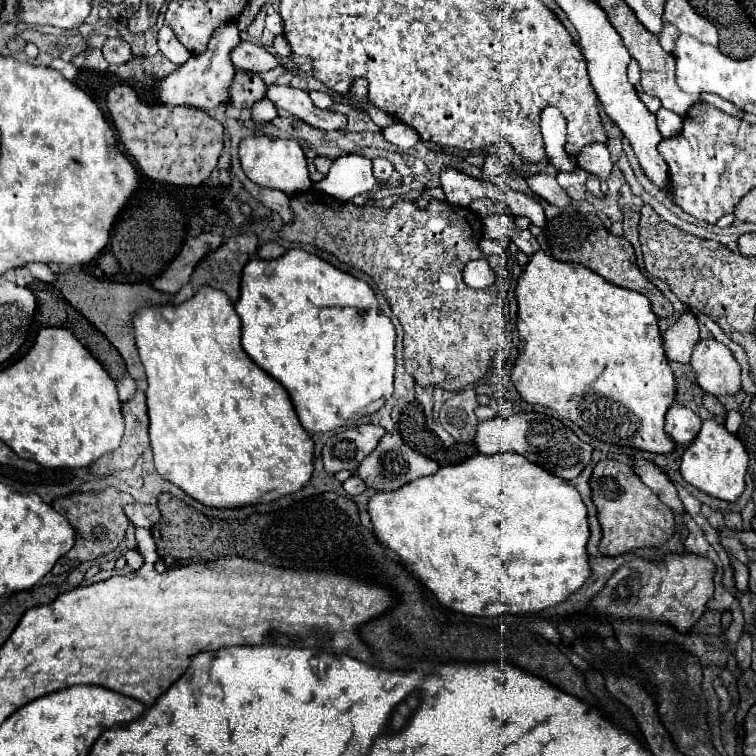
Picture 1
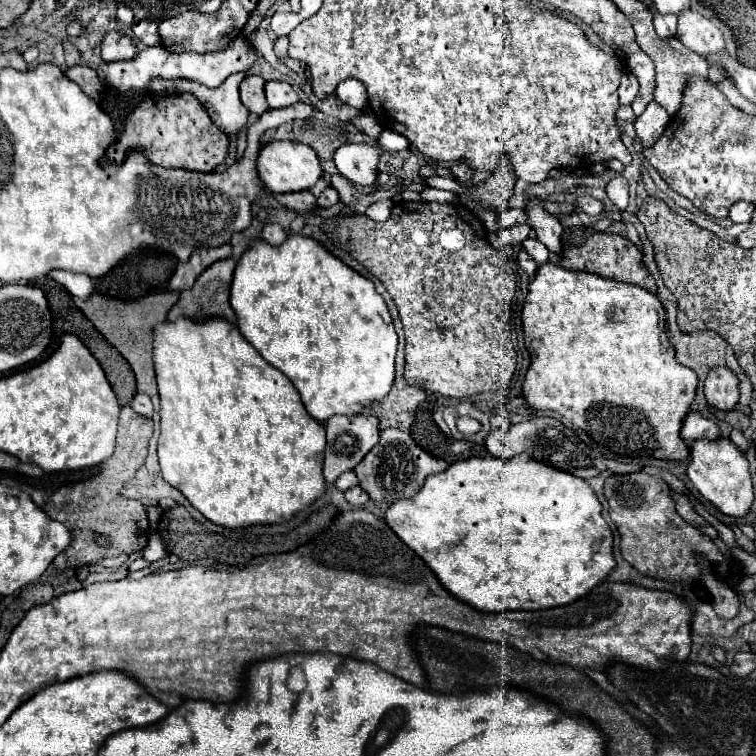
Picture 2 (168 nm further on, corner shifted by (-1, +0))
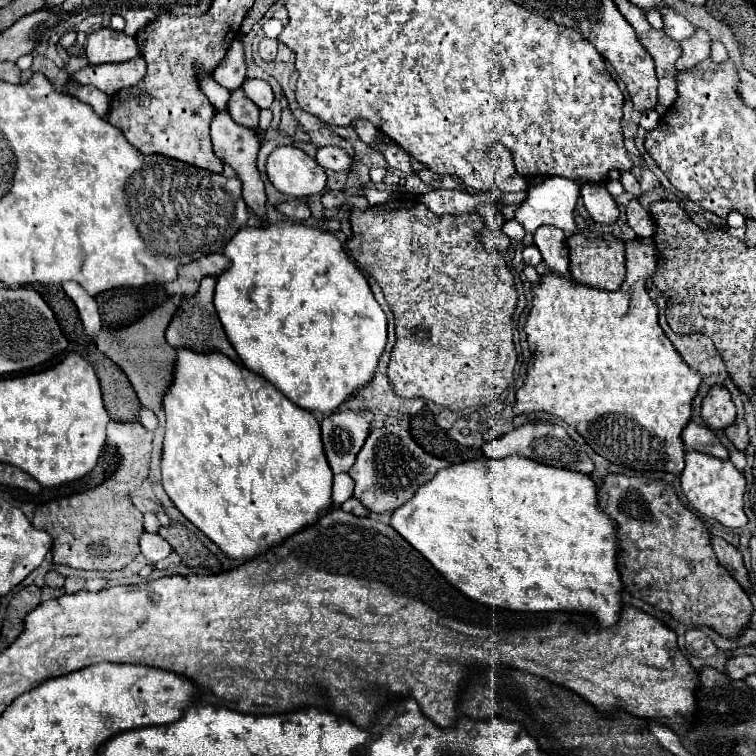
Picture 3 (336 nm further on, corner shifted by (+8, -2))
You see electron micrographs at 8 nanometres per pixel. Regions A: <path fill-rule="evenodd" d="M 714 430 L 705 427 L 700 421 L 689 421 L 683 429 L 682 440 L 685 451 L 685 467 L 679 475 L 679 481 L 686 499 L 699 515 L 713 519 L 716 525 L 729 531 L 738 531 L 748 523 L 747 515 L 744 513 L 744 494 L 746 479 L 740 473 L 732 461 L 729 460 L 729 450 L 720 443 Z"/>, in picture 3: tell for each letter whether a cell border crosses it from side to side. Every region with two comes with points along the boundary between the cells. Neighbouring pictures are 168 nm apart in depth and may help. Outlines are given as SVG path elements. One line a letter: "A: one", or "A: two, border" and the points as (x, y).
A: two, border (687, 452), (695, 450), (722, 460), (728, 460)

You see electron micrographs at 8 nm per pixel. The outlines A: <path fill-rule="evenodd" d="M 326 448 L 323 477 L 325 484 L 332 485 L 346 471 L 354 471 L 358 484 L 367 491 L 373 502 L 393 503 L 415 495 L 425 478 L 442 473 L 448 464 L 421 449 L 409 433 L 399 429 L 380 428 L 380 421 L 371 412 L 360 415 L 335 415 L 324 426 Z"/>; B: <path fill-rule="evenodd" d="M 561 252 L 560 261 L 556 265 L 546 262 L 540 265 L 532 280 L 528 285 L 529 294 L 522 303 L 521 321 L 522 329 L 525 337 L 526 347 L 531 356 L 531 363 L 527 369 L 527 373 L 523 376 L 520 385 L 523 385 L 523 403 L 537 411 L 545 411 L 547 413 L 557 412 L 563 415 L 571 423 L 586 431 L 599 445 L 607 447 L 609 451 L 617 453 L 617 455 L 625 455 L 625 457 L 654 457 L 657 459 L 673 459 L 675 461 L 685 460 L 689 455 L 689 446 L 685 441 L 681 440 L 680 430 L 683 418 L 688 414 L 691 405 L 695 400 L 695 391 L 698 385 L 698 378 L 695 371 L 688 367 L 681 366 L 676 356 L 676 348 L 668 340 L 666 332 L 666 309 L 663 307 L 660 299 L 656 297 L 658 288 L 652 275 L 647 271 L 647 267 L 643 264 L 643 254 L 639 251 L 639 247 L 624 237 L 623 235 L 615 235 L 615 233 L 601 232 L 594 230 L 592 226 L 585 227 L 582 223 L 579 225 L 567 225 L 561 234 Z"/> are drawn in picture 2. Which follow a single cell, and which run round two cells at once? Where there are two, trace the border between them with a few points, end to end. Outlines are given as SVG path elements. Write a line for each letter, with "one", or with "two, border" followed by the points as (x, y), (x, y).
A: two, border (381, 429), (378, 440), (353, 470)
B: two, border (557, 264), (571, 270), (586, 270), (599, 274), (602, 277), (636, 284), (655, 295)

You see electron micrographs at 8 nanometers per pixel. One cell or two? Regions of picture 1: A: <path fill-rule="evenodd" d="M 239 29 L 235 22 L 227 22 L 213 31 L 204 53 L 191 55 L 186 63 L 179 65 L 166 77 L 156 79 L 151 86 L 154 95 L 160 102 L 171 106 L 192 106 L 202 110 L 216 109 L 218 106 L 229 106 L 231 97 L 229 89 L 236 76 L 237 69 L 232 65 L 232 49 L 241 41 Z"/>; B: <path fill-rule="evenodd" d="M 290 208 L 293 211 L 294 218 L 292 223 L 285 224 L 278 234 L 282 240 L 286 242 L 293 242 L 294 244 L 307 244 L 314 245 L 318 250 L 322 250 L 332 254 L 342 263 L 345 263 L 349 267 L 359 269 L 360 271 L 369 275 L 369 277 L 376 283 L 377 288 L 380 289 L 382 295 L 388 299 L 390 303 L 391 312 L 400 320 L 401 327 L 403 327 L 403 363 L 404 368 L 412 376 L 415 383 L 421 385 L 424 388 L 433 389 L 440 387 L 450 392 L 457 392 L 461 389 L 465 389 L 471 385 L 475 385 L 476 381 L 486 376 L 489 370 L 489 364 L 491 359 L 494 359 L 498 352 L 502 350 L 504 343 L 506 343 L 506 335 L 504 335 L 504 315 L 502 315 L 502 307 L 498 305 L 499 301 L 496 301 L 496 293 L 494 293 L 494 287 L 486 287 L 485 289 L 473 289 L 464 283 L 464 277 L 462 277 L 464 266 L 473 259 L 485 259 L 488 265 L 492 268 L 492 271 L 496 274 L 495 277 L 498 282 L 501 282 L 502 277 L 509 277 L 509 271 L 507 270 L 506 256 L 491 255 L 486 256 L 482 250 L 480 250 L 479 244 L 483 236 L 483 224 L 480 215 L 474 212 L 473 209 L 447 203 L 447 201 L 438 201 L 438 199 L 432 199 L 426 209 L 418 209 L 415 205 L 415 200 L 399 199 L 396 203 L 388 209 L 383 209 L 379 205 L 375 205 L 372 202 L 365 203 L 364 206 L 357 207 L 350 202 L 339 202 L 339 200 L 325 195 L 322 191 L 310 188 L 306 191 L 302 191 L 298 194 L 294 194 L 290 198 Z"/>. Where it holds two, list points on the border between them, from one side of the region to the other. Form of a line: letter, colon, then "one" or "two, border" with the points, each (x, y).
A: one
B: one

